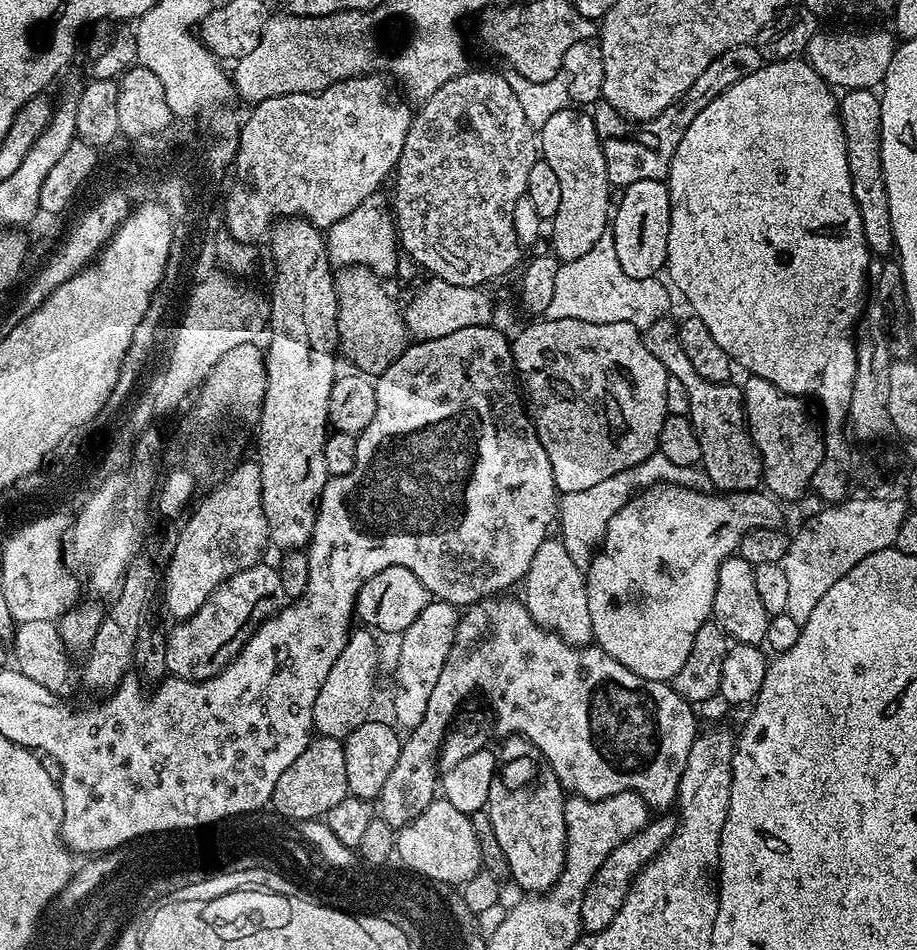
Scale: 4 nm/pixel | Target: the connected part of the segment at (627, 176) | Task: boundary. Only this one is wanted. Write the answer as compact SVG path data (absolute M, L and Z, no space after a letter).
M755 43L726 50L726 54L714 58L714 62L710 62L710 66L706 66L706 70L698 74L694 86L690 86L690 90L686 90L675 104L670 105L666 111L661 112L652 120L639 121L633 127L636 129L629 136L620 136L624 132L624 124L626 125L625 117L615 112L609 104L597 102L591 105L590 115L601 142L610 184L623 190L634 182L667 181L670 162L674 158L674 150L678 150L680 135L687 130L692 119L710 102L714 102L718 94L734 86L734 82L742 82L742 78L754 74L754 70L758 70L761 66L762 53L758 51Z

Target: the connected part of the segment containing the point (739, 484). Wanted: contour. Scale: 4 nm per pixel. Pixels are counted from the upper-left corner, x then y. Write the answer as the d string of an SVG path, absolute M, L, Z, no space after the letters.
M665 318L663 320L659 320L658 322L654 322L649 328L643 329L642 335L644 338L644 345L646 346L646 350L650 350L650 354L654 354L655 358L658 358L658 361L662 362L662 366L665 367L665 370L668 372L669 376L673 376L674 378L678 378L678 382L682 382L682 386L686 386L686 394L690 394L690 410L688 411L687 417L692 422L694 434L697 435L698 445L701 447L701 458L699 463L702 465L703 472L708 476L709 481L719 491L721 492L751 492L753 490L759 489L762 484L762 469L760 467L760 455L758 454L758 450L754 446L754 442L752 441L751 434L748 433L748 421L744 418L744 394L743 391L739 387L735 388L735 383L725 382L719 384L718 382L710 382L709 380L703 380L698 373L694 370L694 366L690 366L690 358L686 358L686 350L682 350L682 346L680 345L679 339L677 339L676 335L678 332L677 325L675 323L671 324L671 319Z

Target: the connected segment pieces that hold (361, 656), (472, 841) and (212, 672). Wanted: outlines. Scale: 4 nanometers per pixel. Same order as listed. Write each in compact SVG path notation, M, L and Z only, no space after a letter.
M364 626L349 631L346 646L342 654L338 654L338 662L330 666L330 674L326 674L326 682L322 682L318 698L314 698L312 727L319 735L343 741L370 718L368 711L376 692L376 671L380 668L380 648L371 635L375 636Z
M433 800L418 818L410 821L405 828L396 832L395 855L408 872L425 875L426 878L440 879L442 883L463 886L474 874L482 870L480 864L480 840L476 837L473 817L458 810L449 800Z
M267 562L255 564L253 568L242 570L228 580L223 580L215 590L206 598L206 602L187 621L171 629L168 636L168 645L164 648L164 666L171 675L183 680L208 680L216 676L235 656L240 653L243 646L260 623L273 613L280 611L286 597L282 588L277 569Z

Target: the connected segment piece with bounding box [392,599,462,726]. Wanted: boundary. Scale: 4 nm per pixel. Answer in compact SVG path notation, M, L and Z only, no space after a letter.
M433 599L426 606L426 610L422 610L422 614L418 614L418 618L414 618L414 622L410 622L408 629L399 637L400 653L396 656L396 693L392 696L392 708L396 711L397 725L411 726L420 720L422 711L420 664L433 664L433 666L445 664L452 649L457 647L458 629L461 623L462 616L457 605Z

